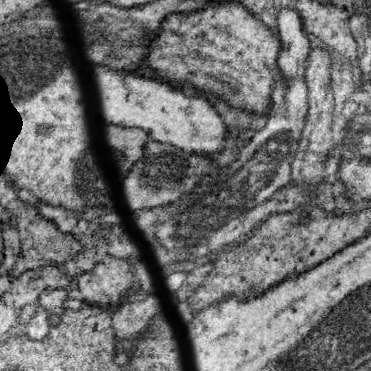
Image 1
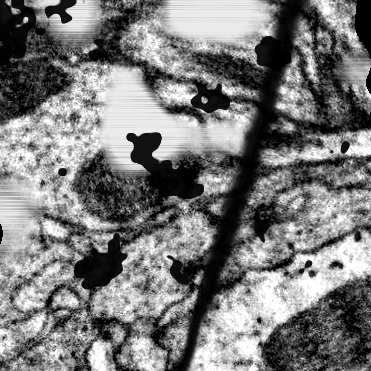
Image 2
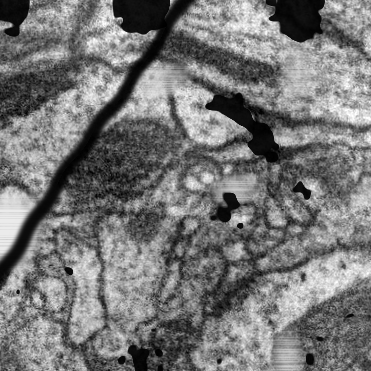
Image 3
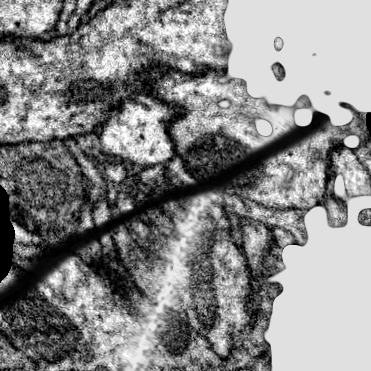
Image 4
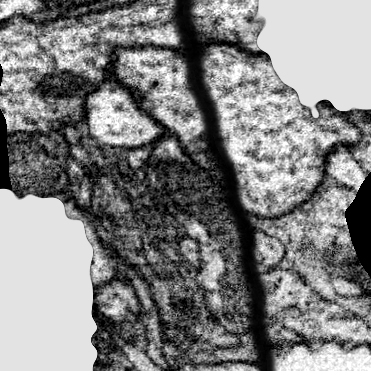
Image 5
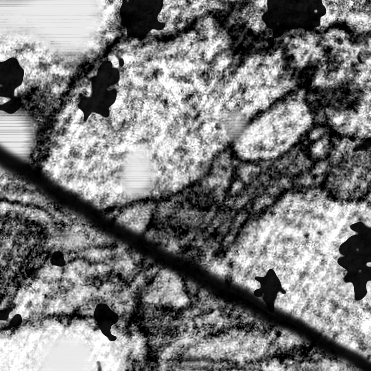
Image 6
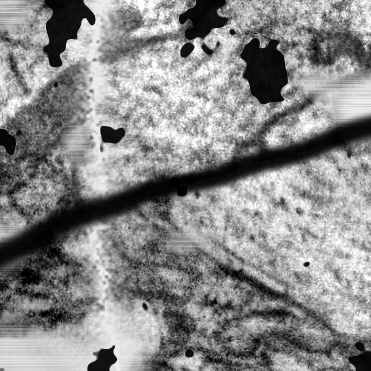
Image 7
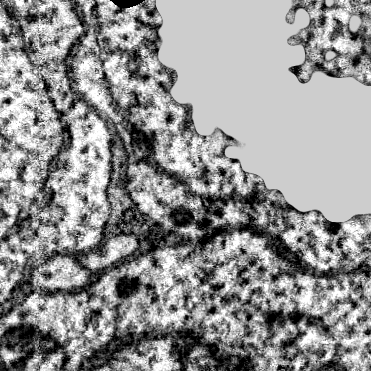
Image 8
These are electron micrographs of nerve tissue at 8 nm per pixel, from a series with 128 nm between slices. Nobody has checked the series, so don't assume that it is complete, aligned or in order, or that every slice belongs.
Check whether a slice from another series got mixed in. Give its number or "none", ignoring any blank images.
8

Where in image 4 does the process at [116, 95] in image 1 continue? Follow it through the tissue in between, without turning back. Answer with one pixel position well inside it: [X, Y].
[137, 132]

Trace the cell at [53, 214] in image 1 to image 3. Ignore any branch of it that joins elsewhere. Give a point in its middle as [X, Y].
[83, 263]

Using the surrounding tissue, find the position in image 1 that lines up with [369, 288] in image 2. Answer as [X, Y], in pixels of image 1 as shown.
[365, 300]

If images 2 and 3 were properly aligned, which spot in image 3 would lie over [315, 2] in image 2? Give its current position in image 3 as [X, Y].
[333, 4]

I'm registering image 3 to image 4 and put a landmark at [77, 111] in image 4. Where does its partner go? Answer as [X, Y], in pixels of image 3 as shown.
[292, 97]

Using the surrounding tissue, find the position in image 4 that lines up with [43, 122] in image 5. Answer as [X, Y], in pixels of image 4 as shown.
[40, 130]

